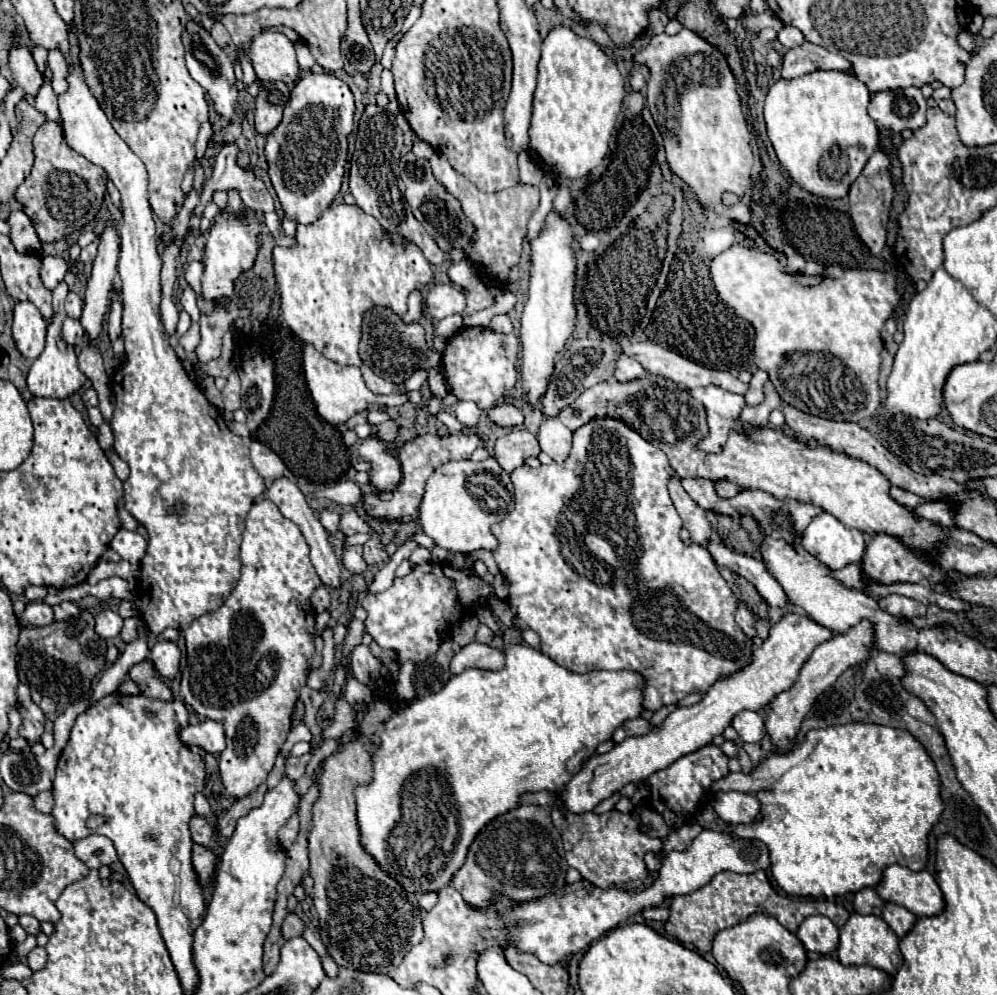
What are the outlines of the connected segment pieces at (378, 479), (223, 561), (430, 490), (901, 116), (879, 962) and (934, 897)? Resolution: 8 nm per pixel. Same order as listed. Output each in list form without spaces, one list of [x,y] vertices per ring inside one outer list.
[[[377,437],[365,439],[357,451],[371,465],[371,485],[377,491],[395,491],[401,483],[401,467],[397,455],[389,453],[385,443]]]
[[[73,59],[73,63],[67,65],[67,85],[69,89],[61,95],[57,95],[57,101],[59,101],[59,113],[61,113],[61,127],[63,127],[63,135],[65,135],[65,141],[71,149],[75,149],[79,155],[83,155],[87,161],[103,167],[109,175],[109,179],[115,183],[115,187],[119,189],[121,193],[121,211],[123,211],[123,221],[121,221],[121,227],[119,227],[119,235],[121,235],[121,255],[119,255],[119,279],[121,279],[121,297],[123,297],[123,339],[125,339],[125,361],[121,365],[121,369],[117,369],[117,373],[113,375],[111,379],[111,391],[115,395],[115,411],[113,411],[113,419],[111,419],[111,429],[113,429],[113,435],[115,435],[115,451],[117,455],[129,465],[131,473],[129,473],[129,479],[125,481],[125,509],[139,521],[145,525],[147,533],[149,533],[149,543],[147,543],[147,553],[145,557],[141,559],[141,571],[143,571],[143,583],[141,583],[141,591],[137,591],[137,607],[139,607],[139,613],[141,617],[145,619],[147,627],[151,633],[159,635],[163,629],[167,627],[175,627],[175,629],[185,629],[193,619],[205,615],[205,613],[211,613],[211,611],[217,611],[225,599],[229,597],[231,589],[237,585],[237,579],[239,579],[239,569],[241,569],[241,563],[239,563],[239,545],[241,545],[241,533],[245,529],[245,519],[247,519],[247,513],[251,509],[251,505],[255,503],[255,499],[265,491],[265,481],[261,479],[261,475],[257,475],[251,459],[249,459],[249,447],[247,447],[247,441],[243,437],[237,437],[233,435],[227,425],[225,425],[225,433],[223,433],[223,427],[219,421],[223,421],[221,413],[217,411],[217,407],[213,407],[201,387],[185,373],[179,357],[175,355],[171,343],[169,343],[169,335],[165,333],[163,329],[163,323],[161,323],[161,259],[155,251],[155,221],[153,221],[153,211],[151,211],[151,205],[149,205],[149,191],[147,191],[147,171],[145,171],[145,165],[141,163],[141,159],[137,159],[137,155],[133,155],[127,147],[127,143],[113,131],[109,119],[105,117],[103,109],[99,107],[97,99],[93,97],[93,93],[89,91],[87,83],[85,83],[85,77],[83,77],[83,69],[79,65],[77,59]]]
[[[489,457],[487,461],[451,461],[437,469],[429,481],[421,501],[419,523],[439,547],[453,553],[475,553],[479,549],[495,551],[499,541],[493,537],[489,527],[507,517],[513,509],[513,485],[509,475],[499,463]]]
[[[907,87],[895,91],[879,91],[871,97],[869,117],[895,133],[903,129],[919,129],[925,125],[927,103],[921,89]]]
[[[851,915],[849,921],[841,927],[839,931],[839,947],[837,947],[837,957],[843,965],[869,965],[875,969],[885,971],[887,975],[895,975],[897,967],[893,965],[893,959],[901,959],[899,951],[899,939],[895,931],[877,915]]]
[[[889,865],[875,887],[883,901],[897,903],[915,915],[937,915],[943,911],[943,895],[927,871],[911,871],[903,865]]]

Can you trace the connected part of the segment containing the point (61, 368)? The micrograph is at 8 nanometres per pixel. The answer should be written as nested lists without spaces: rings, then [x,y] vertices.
[[[61,281],[55,289],[53,289],[53,319],[51,323],[47,325],[47,345],[43,349],[43,353],[35,359],[35,363],[31,365],[29,369],[29,375],[27,375],[27,389],[35,395],[35,397],[45,397],[45,399],[65,399],[65,397],[71,397],[73,393],[77,393],[83,383],[87,381],[87,377],[83,375],[83,371],[79,369],[79,363],[77,363],[77,355],[75,355],[75,349],[71,345],[67,345],[63,341],[63,335],[61,335],[61,325],[65,321],[65,311],[63,311],[63,301],[65,301],[65,295],[69,293],[69,287],[65,281]]]

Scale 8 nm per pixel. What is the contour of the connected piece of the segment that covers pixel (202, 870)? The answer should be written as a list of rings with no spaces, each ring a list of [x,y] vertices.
[[[195,845],[193,847],[193,867],[199,875],[199,881],[201,885],[207,885],[213,869],[215,869],[215,853],[207,847],[201,847],[201,845]]]

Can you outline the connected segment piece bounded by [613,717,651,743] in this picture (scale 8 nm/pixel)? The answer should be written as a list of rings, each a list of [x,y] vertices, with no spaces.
[[[629,719],[629,721],[625,721],[621,727],[617,727],[617,731],[613,733],[613,741],[615,743],[621,743],[625,737],[631,737],[631,735],[645,735],[647,731],[651,729],[651,725],[649,725],[649,721],[645,721],[645,719]]]

